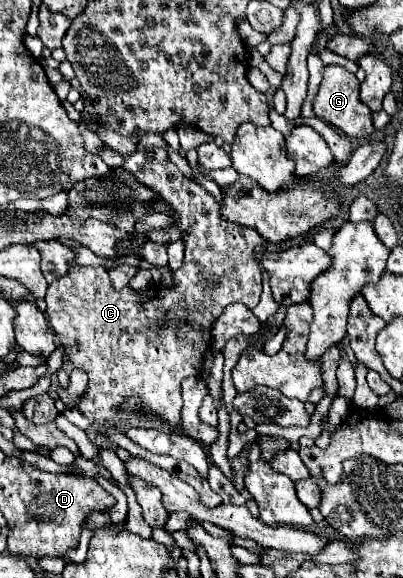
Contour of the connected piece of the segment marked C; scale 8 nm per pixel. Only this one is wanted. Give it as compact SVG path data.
M147 149L125 155L123 165L125 171L135 175L139 183L155 187L159 193L165 193L167 181L167 203L181 217L179 231L181 241L185 243L185 259L183 265L173 271L173 287L153 287L151 291L133 291L123 287L117 291L111 285L111 279L103 267L73 267L69 273L57 281L53 281L47 289L47 315L49 323L55 329L61 345L67 351L67 357L77 369L87 371L89 387L87 399L79 405L79 411L95 421L113 421L117 419L117 405L121 405L127 397L137 395L143 399L143 405L129 415L135 419L137 413L155 413L171 425L181 425L181 381L191 375L201 375L203 355L211 343L211 325L221 315L221 311L229 303L241 301L249 309L259 303L261 295L261 271L253 257L253 249L261 243L259 235L251 227L243 227L239 223L227 221L221 217L221 207L211 193L207 193L195 181L189 181L167 157L165 149L155 149L155 159L147 159Z

